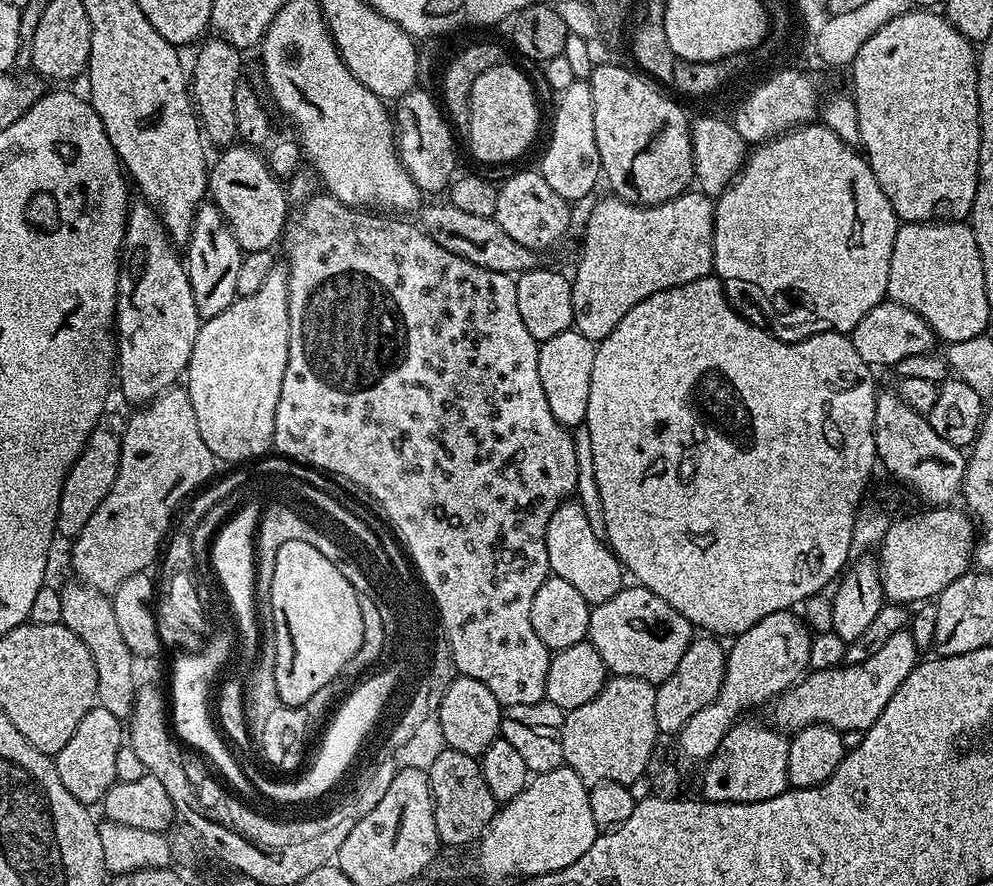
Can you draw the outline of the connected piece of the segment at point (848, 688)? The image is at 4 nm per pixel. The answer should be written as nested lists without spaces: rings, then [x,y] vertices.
[[[911,631],[894,634],[886,642],[886,646],[882,646],[878,654],[870,654],[866,662],[844,664],[821,672],[809,671],[803,679],[771,701],[771,723],[788,734],[799,728],[809,728],[811,724],[839,728],[841,733],[865,731],[879,718],[882,710],[886,710],[886,702],[894,698],[894,690],[898,690],[898,686],[906,682],[910,670],[914,670],[917,663],[918,649]]]

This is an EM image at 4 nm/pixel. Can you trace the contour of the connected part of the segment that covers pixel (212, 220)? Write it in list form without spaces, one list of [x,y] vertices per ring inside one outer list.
[[[201,204],[192,223],[192,236],[186,245],[186,267],[190,290],[194,294],[194,306],[201,321],[214,318],[236,301],[238,290],[238,270],[242,266],[243,250],[238,246],[230,226],[215,204]]]

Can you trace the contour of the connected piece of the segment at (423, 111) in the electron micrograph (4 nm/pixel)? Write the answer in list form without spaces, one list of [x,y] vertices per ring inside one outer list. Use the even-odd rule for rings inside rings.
[[[417,86],[394,104],[394,131],[396,133],[396,150],[400,153],[408,172],[412,176],[412,181],[420,188],[421,193],[428,192],[443,193],[451,185],[454,179],[456,168],[456,144],[452,141],[454,135],[437,97],[431,96],[428,92],[423,92],[423,87]]]

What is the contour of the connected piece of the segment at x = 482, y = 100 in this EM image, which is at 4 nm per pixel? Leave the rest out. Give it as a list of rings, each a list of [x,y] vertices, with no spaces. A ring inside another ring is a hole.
[[[505,62],[498,66],[490,66],[490,70],[483,71],[478,74],[478,78],[474,78],[474,86],[470,90],[470,122],[466,129],[468,135],[468,144],[472,147],[472,156],[476,160],[481,160],[484,164],[504,164],[507,160],[516,160],[528,147],[532,144],[532,139],[536,136],[536,131],[540,128],[540,108],[536,105],[536,92],[532,89],[532,84],[528,81],[528,76],[520,68],[515,68],[511,62]]]

